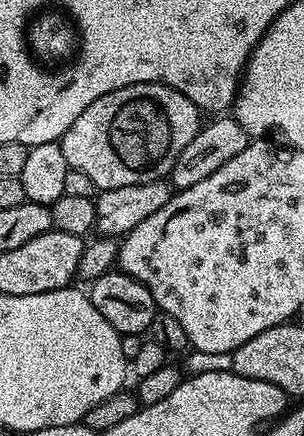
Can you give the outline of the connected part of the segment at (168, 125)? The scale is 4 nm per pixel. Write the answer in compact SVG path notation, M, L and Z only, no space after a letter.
M139 82L126 88L118 88L114 92L106 92L106 96L98 96L70 128L60 137L62 156L66 156L68 169L83 172L94 180L97 191L117 190L127 186L141 186L151 182L159 182L171 175L178 156L190 140L200 131L202 111L182 92L164 86L160 82Z

